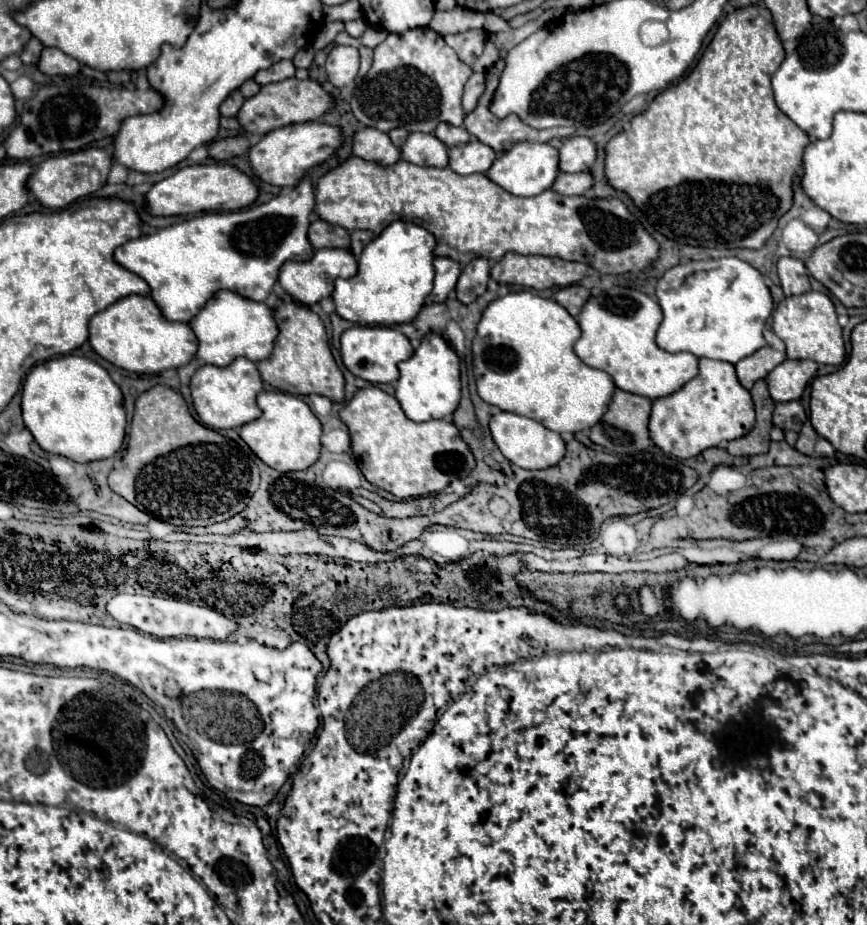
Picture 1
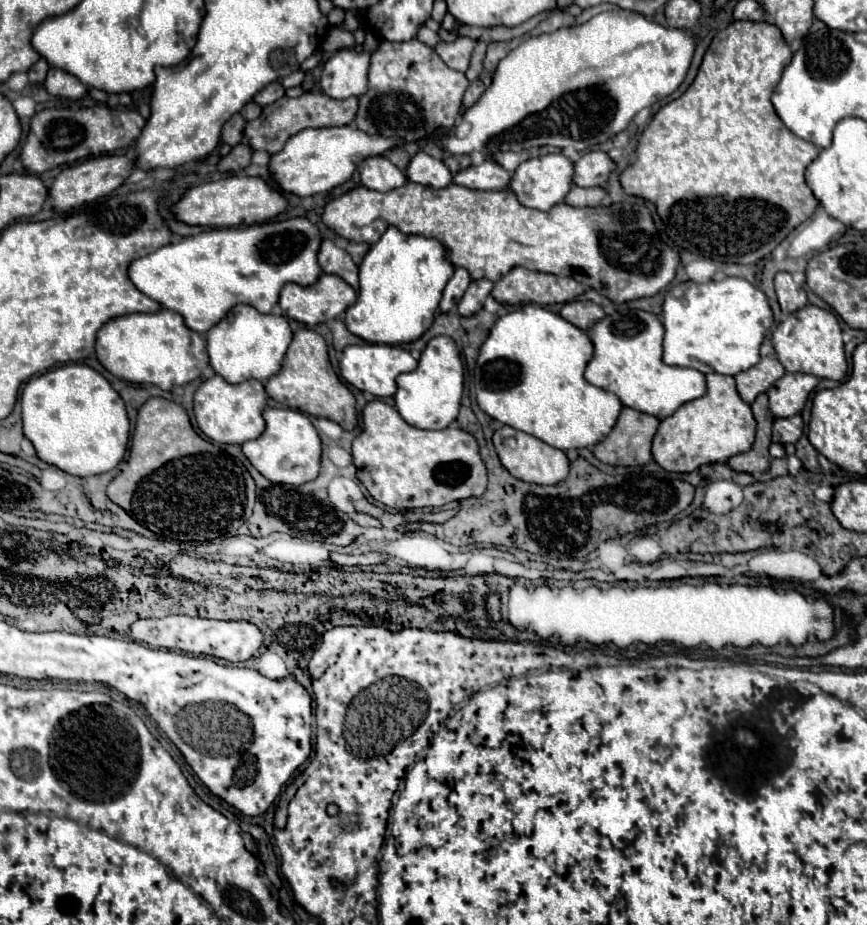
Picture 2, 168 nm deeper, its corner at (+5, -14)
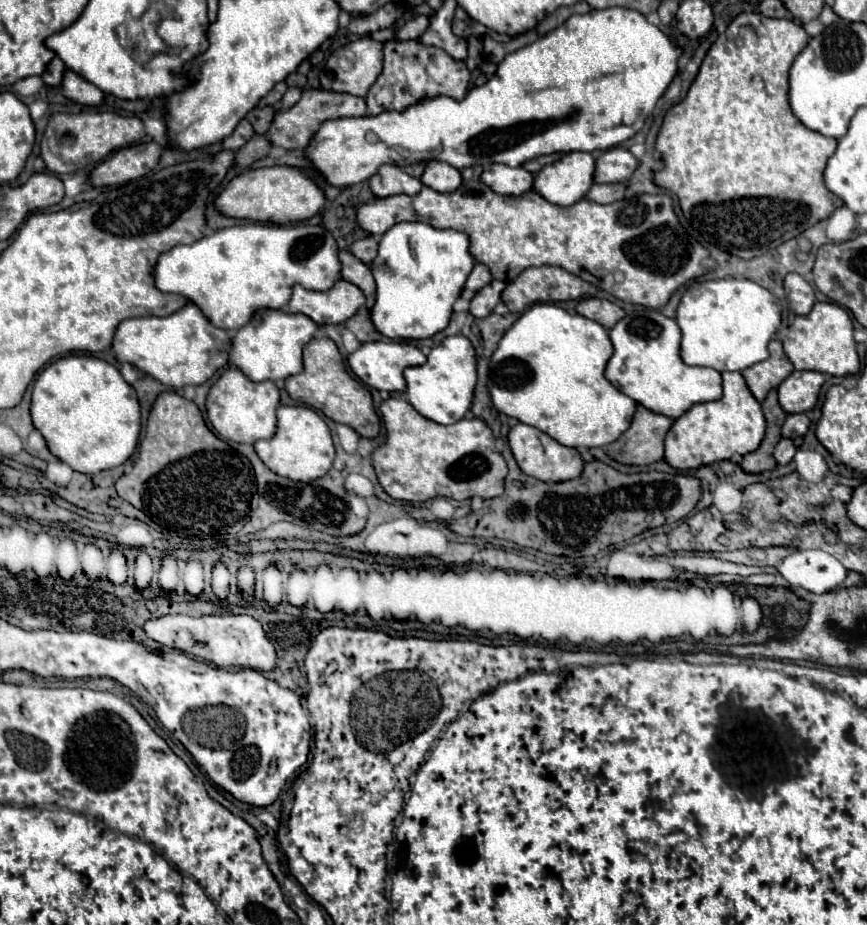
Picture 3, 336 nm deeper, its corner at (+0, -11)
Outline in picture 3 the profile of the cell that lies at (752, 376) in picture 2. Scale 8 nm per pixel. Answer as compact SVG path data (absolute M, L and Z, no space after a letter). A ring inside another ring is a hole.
M773 339L769 343L769 359L761 361L753 367L747 367L741 375L749 387L749 391L753 393L753 397L757 401L763 401L765 395L771 389L777 389L777 385L793 371L793 363L787 359L787 355L783 353L783 345L781 341Z

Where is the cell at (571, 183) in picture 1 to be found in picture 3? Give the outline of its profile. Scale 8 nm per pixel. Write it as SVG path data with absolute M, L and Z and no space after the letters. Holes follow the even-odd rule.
M609 183L609 185L593 185L589 191L587 191L587 199L589 201L595 201L595 203L613 203L613 201L619 201L623 199L623 193L625 193L625 183Z

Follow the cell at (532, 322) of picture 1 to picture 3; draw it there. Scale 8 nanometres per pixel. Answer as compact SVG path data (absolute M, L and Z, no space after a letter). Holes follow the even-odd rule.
M535 303L505 331L489 363L489 395L497 411L531 425L565 447L603 447L613 443L629 425L637 403L615 389L605 377L605 365L613 355L609 333L599 323L571 315L551 303Z

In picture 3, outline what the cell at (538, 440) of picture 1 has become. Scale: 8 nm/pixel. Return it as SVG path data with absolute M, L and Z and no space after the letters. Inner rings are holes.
M517 423L515 427L511 427L507 439L509 439L509 447L511 447L511 453L513 453L519 469L525 475L531 475L539 481L569 481L569 479L577 479L583 471L583 459L577 449L557 443L553 437L549 437L547 433L543 433L535 427Z

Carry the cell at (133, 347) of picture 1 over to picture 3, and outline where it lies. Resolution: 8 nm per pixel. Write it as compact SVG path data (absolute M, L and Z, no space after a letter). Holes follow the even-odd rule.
M187 303L167 317L151 315L121 321L113 337L113 351L117 361L135 365L167 387L181 389L185 385L205 383L217 369L227 363L229 335L227 331L213 327L197 305Z

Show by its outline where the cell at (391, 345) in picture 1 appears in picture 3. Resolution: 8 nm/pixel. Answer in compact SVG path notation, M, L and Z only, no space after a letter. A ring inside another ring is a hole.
M375 341L375 343L363 343L355 353L349 355L347 363L351 371L369 387L379 389L379 391L405 391L405 379L403 379L403 369L423 365L425 355L409 345L409 343L395 343L395 341Z

